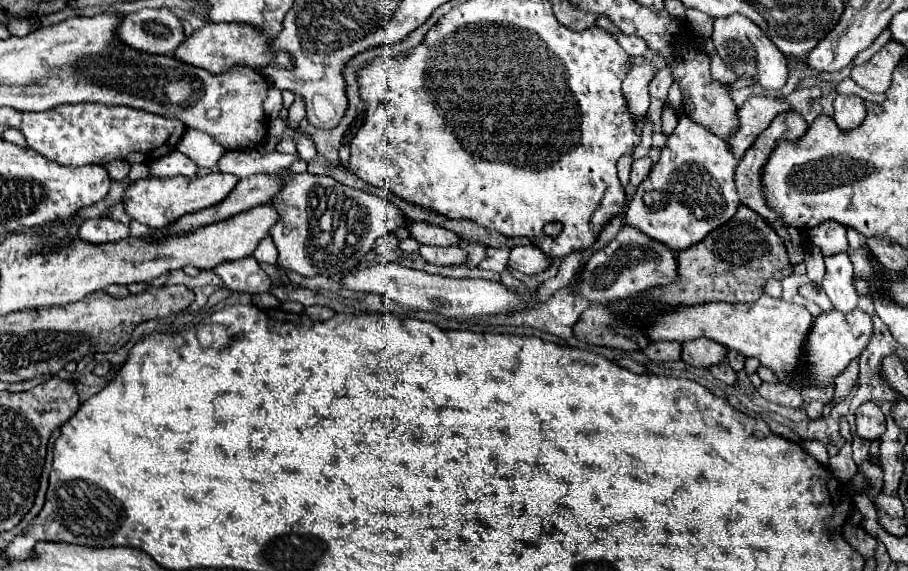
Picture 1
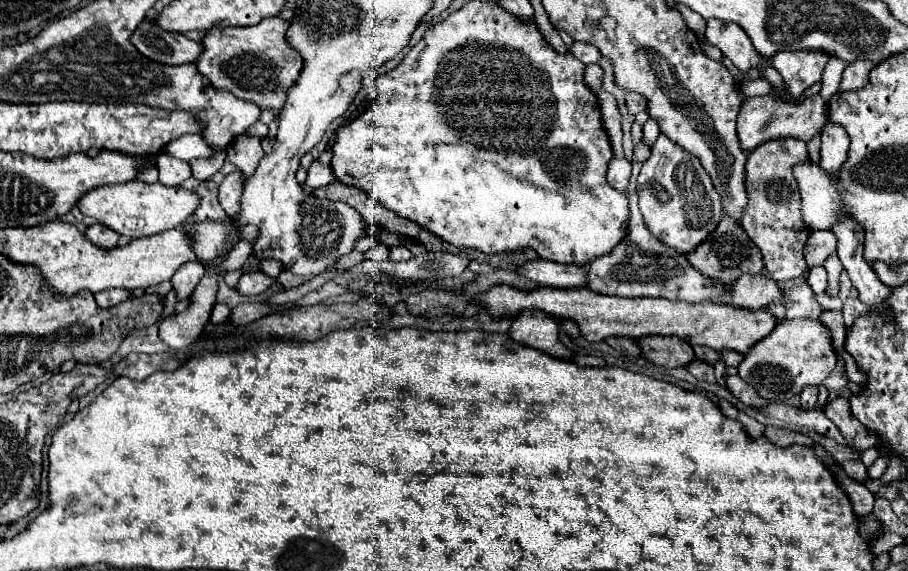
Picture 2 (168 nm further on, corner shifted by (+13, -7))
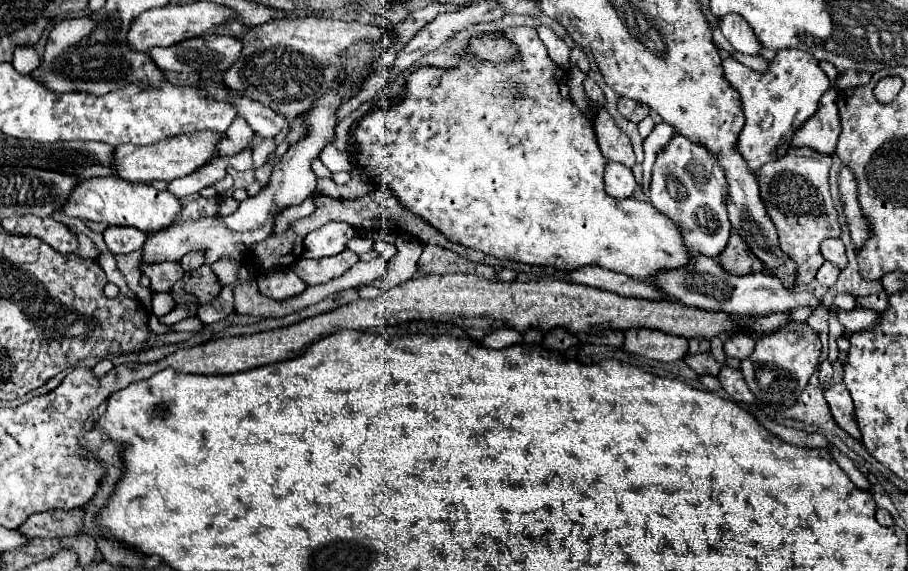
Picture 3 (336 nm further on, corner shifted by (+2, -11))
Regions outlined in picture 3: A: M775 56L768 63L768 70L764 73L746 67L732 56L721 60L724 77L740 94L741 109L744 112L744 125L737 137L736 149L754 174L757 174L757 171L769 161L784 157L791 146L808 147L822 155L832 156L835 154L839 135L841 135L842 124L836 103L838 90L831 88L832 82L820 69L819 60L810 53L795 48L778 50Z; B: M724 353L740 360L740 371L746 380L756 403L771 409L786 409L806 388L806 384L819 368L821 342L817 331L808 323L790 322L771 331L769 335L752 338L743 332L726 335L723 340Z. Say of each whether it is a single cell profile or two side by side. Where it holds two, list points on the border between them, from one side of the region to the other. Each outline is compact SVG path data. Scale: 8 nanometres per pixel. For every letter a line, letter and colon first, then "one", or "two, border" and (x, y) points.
A: two, border (831, 88), (819, 99), (817, 110), (793, 134), (790, 142), (791, 145)
B: two, border (756, 338), (753, 350), (748, 356), (740, 360)

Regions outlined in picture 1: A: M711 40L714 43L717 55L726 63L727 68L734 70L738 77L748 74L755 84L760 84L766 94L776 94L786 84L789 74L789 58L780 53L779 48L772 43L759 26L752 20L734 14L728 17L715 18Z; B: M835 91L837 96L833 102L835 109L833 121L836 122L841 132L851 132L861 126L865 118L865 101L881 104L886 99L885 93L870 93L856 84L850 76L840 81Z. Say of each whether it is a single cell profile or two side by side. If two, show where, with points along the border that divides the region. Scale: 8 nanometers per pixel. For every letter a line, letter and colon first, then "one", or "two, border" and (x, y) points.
A: one
B: two, border (837, 95), (856, 94), (864, 101)

